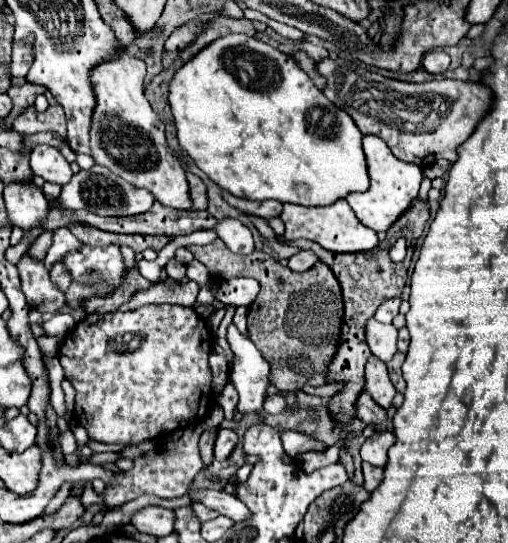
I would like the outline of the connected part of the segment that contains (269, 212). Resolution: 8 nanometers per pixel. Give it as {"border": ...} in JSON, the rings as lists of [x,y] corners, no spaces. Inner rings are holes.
{"border":[[[223,191],[223,197],[235,209],[255,215],[255,217],[263,217],[263,219],[279,217],[283,211],[283,203],[279,203],[279,201],[249,201],[249,199],[239,199],[235,195],[227,195],[227,191]]]}

